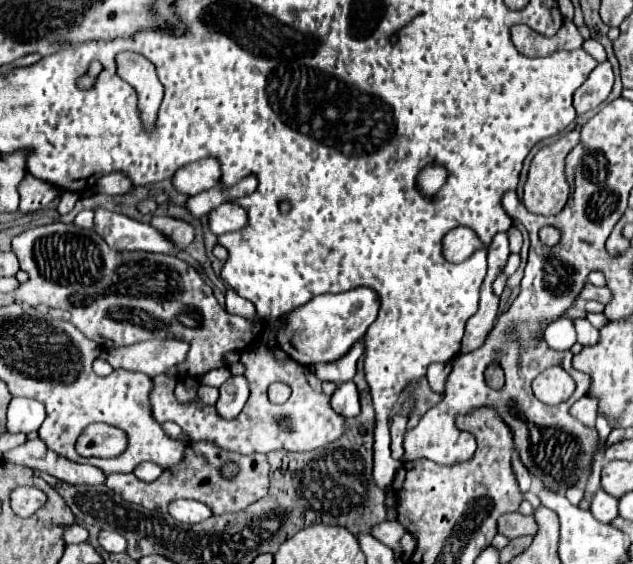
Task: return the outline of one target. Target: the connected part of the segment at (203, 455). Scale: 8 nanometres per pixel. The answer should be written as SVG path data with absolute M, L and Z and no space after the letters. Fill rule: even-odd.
M200 440L200 444L188 444L182 464L164 470L156 482L148 484L138 480L134 474L118 474L106 476L106 486L116 494L120 494L126 502L134 502L162 514L168 510L168 504L178 498L194 498L208 504L214 514L226 514L244 510L262 496L266 496L270 488L270 464L266 454L242 456L238 452L218 448L218 444L208 444L208 440ZM226 462L238 462L240 466L240 474L232 480L226 480L220 474L220 468Z

